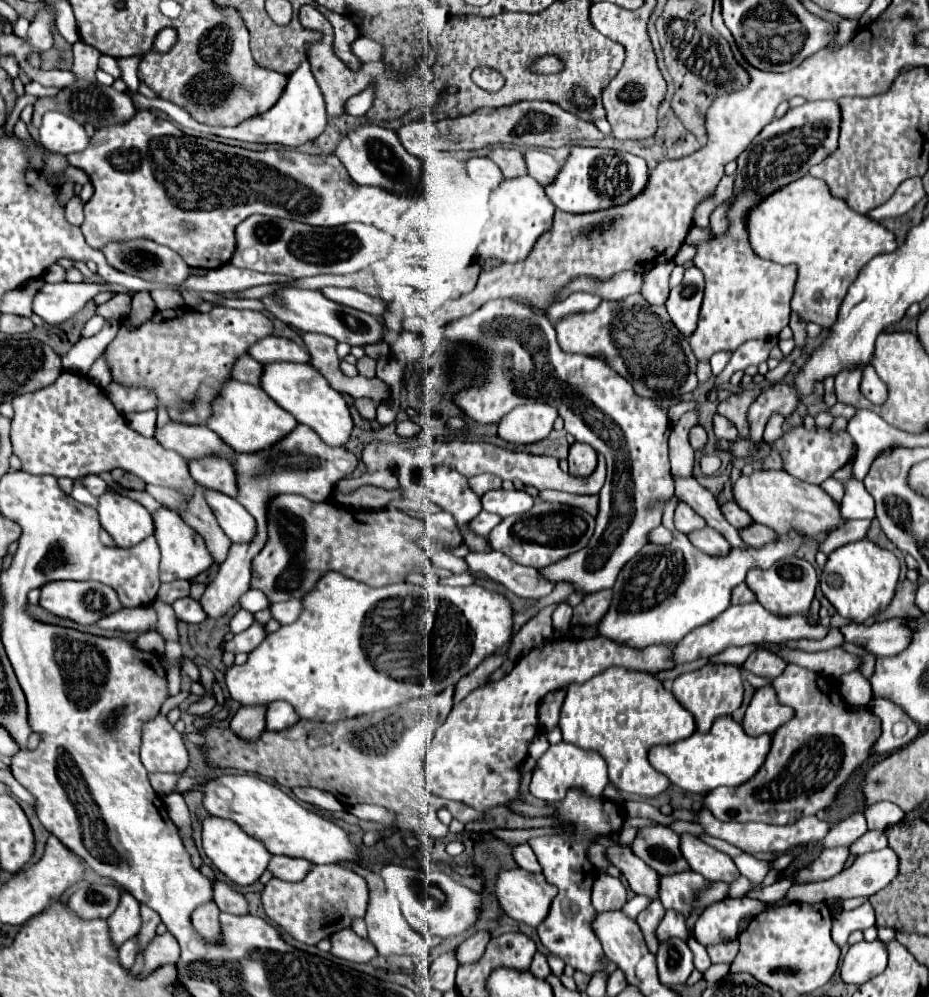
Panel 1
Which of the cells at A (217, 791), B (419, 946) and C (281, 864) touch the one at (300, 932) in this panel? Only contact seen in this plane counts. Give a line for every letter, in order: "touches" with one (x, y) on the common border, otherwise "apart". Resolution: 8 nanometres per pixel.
A: touches (324, 864)
B: touches (368, 898)
C: touches (294, 881)

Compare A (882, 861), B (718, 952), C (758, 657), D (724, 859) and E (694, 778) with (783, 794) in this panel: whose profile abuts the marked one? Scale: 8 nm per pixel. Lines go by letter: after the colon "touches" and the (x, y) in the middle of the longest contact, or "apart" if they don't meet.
A: apart
B: apart
C: touches (781, 673)
D: apart
E: touches (751, 777)

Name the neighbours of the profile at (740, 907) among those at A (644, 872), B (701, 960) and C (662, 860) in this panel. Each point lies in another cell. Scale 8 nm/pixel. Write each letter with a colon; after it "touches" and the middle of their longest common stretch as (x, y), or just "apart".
A: apart
B: touches (698, 941)
C: apart

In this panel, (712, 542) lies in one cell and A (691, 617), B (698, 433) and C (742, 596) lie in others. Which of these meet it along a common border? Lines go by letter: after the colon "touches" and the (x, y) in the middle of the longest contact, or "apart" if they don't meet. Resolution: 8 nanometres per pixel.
A: touches (704, 552)
B: apart
C: apart

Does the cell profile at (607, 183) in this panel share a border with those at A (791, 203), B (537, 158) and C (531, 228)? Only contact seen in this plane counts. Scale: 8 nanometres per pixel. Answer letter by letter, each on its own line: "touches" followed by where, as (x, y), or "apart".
A: apart
B: touches (554, 179)
C: touches (548, 198)

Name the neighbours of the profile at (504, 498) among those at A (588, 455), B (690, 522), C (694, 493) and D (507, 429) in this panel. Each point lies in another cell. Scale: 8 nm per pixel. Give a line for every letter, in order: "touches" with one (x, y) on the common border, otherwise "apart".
A: apart
B: apart
C: apart
D: apart

